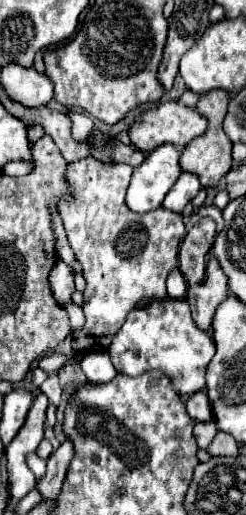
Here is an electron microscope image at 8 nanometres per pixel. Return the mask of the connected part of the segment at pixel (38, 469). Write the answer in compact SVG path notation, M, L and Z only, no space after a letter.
M32 453L32 455L28 457L28 467L30 467L32 473L36 475L36 479L42 479L42 475L46 473L46 461L40 459L36 453Z

